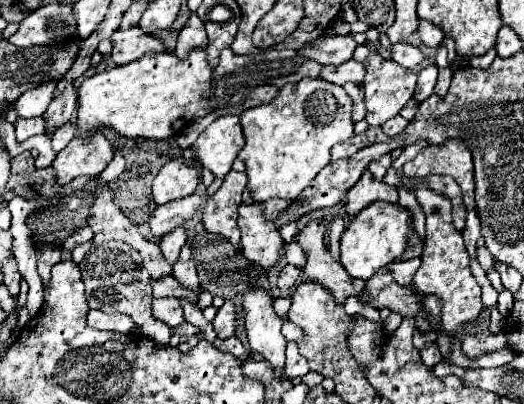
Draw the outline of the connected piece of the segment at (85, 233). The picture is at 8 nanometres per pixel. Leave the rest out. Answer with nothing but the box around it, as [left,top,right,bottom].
[63,226,93,250]

